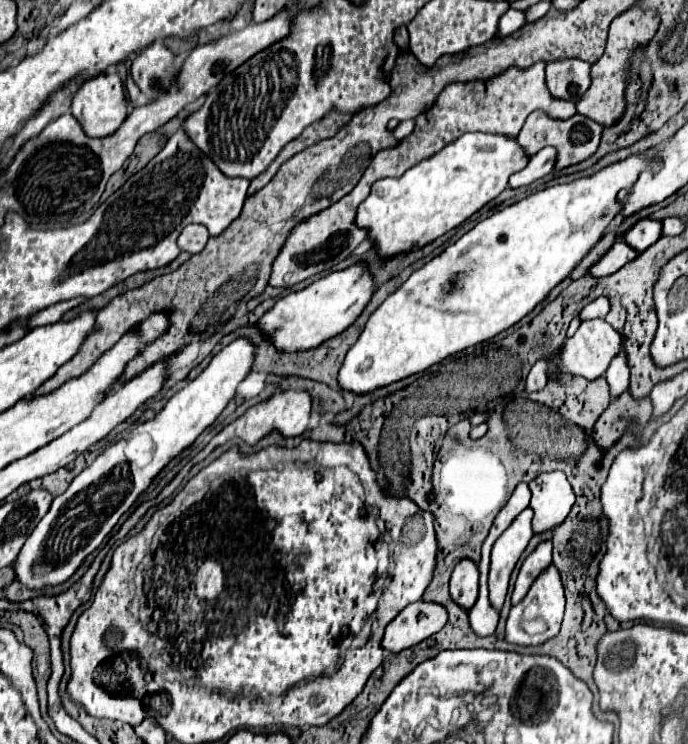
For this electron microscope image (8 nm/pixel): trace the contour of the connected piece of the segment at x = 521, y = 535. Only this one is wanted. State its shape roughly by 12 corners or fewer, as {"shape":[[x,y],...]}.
{"shape":[[526,508],[496,540],[490,604],[500,610],[510,574],[532,538]]}

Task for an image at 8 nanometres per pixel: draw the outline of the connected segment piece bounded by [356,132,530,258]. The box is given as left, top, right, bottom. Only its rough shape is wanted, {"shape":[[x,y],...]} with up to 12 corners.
{"shape":[[462,134],[376,180],[356,224],[382,258],[462,224],[530,162]]}

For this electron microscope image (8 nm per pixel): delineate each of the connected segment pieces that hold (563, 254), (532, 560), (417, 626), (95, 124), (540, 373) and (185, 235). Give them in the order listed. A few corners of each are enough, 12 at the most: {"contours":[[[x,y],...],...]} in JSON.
{"contours":[[[662,144],[478,222],[370,316],[356,394],[520,322]],[[540,542],[522,562],[512,604],[552,562],[552,542]],[[408,604],[388,626],[384,648],[400,652],[440,632],[442,604]],[[120,76],[84,80],[72,114],[88,136],[112,134],[128,114]],[[538,360],[526,378],[528,390],[540,390],[546,384],[544,360]],[[188,224],[178,236],[178,248],[190,254],[206,246],[210,234],[200,224]]]}

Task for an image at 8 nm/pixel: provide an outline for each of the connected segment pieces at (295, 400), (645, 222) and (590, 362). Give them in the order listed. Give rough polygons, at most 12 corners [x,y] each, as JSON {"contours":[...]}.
{"contours":[[[278,390],[250,406],[182,468],[204,460],[234,436],[248,444],[280,430],[306,430],[312,396],[306,390]],[[642,218],[624,242],[642,252],[662,236],[662,222]],[[602,318],[566,338],[556,364],[568,374],[602,376],[620,334]]]}

